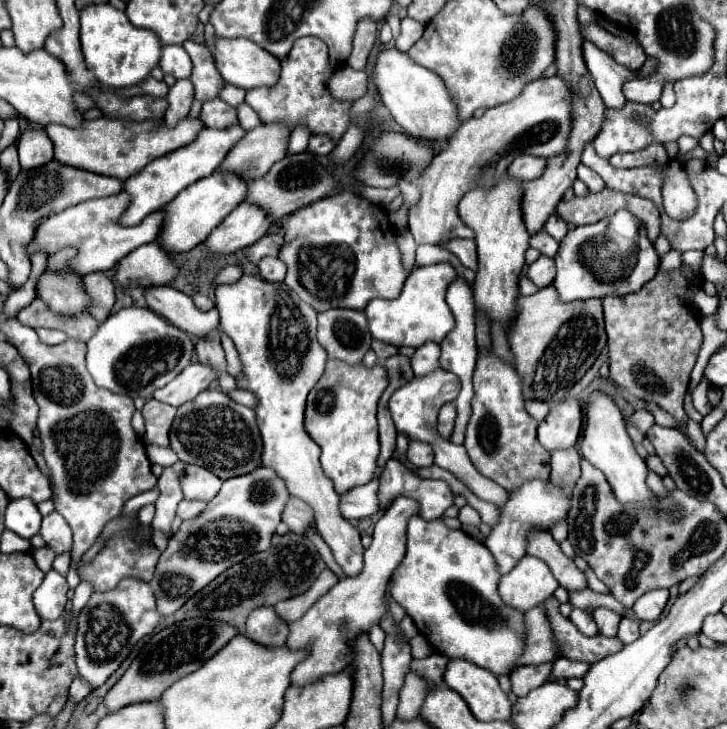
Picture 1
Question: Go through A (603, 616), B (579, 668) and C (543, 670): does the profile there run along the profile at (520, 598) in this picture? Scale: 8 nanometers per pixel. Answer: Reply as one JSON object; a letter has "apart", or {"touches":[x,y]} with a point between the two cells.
{"A":"apart","B":"apart","C":"apart"}

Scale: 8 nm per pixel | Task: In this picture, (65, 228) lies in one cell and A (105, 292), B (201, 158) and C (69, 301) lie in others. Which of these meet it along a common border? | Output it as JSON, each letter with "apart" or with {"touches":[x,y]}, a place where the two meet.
{"A":{"touches":[92,272]},"B":{"touches":[126,208]},"C":{"touches":[70,260]}}

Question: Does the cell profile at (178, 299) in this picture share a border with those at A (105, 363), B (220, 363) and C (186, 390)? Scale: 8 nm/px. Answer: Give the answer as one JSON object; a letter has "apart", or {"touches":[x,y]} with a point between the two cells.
{"A":{"touches":[170,322]},"B":{"touches":[208,335]},"C":"apart"}

